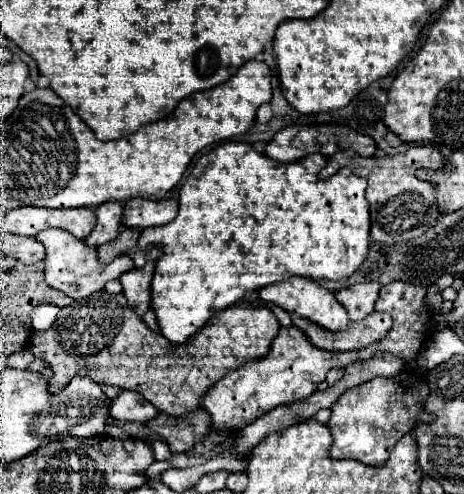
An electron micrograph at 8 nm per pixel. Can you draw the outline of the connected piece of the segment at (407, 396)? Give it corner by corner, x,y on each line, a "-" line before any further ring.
403,370
393,378
375,378
367,384
351,388
339,396
331,406
331,418
327,422
333,446
329,450
331,458
353,458
367,466
383,466
389,458
393,446
401,436
411,434
419,424
431,424
435,418
423,410
427,398
427,384
423,378

